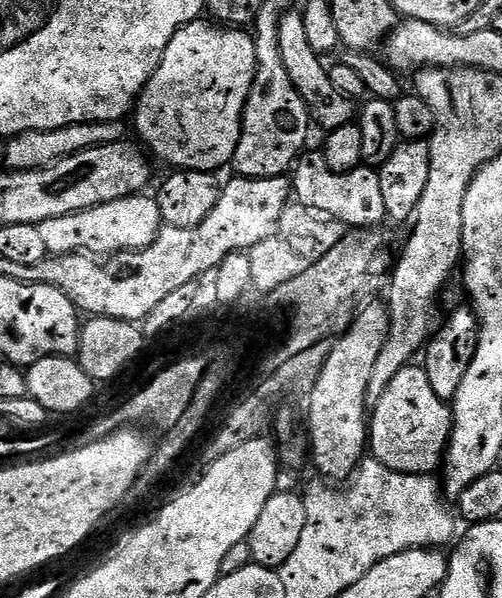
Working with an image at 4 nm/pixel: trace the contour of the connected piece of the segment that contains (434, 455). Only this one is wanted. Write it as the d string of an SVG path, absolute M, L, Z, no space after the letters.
M411 363L404 366L388 383L388 391L380 395L380 403L373 406L372 416L368 421L368 449L380 463L401 473L433 474L434 468L443 464L446 447L450 444L450 433L454 429L454 414L451 406L432 391L432 383L428 383L428 375L421 364Z

